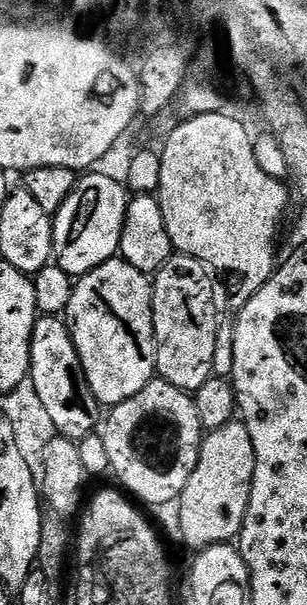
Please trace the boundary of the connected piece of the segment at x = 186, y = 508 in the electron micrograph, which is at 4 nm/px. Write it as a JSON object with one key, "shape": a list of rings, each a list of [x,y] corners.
{"shape":[[[234,421],[219,429],[208,432],[202,438],[199,461],[195,465],[195,473],[191,473],[191,481],[187,481],[187,489],[183,489],[177,511],[177,519],[181,522],[181,535],[185,543],[194,549],[215,546],[218,543],[232,544],[240,536],[241,526],[247,517],[247,505],[251,501],[251,485],[255,477],[255,445],[251,441],[251,433],[244,422]]]}

